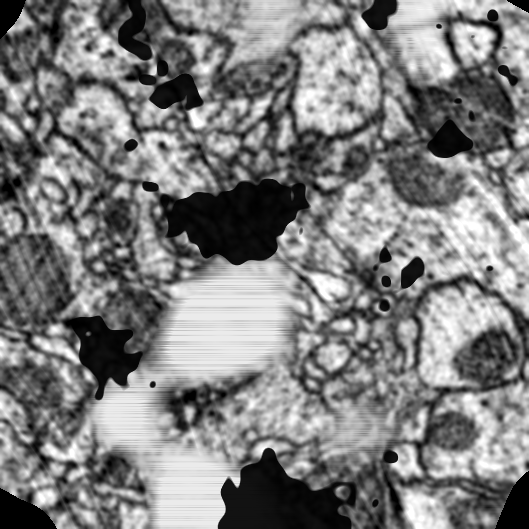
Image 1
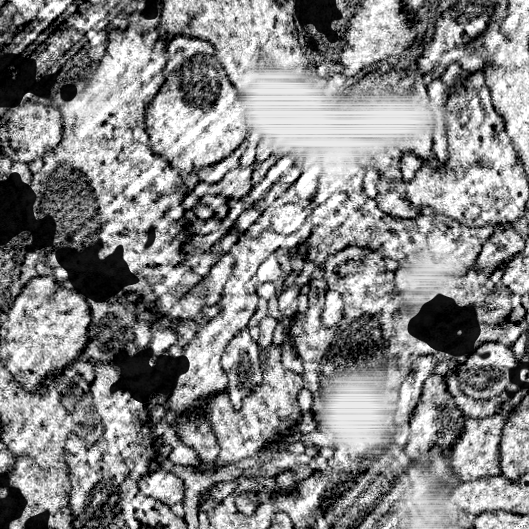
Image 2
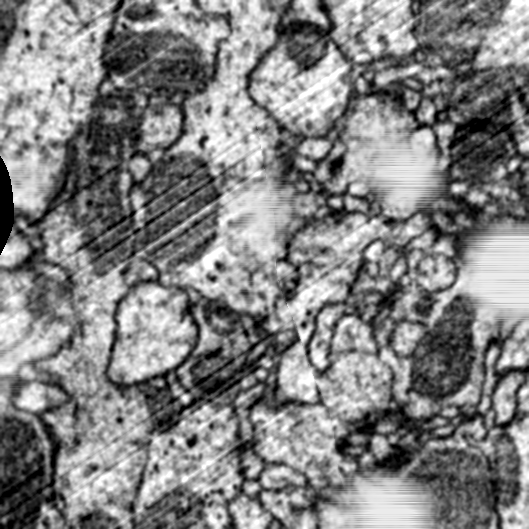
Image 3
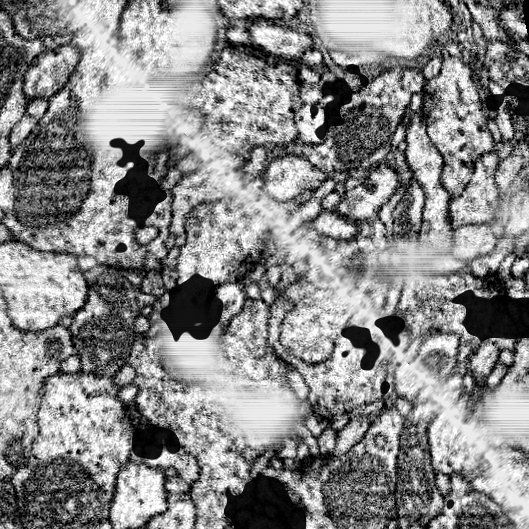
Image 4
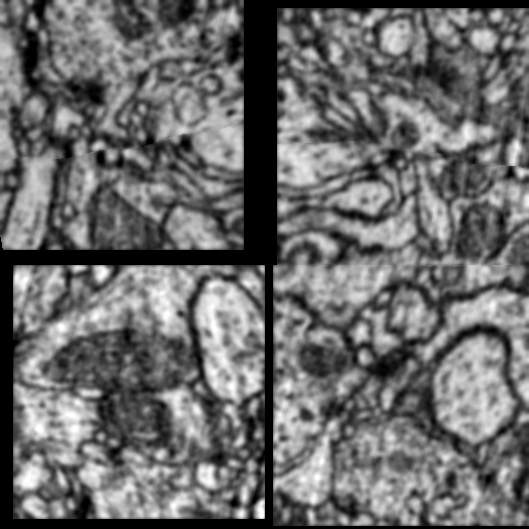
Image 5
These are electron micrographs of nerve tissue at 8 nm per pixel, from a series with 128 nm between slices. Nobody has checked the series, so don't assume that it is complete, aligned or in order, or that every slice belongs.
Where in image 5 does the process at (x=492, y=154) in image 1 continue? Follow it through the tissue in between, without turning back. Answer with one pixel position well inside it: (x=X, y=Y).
(x=357, y=332)

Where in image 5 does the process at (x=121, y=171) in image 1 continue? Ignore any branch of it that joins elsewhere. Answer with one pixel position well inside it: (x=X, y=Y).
(x=308, y=482)

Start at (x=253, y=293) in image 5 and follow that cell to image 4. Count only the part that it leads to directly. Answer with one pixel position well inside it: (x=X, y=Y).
(x=2, y=235)

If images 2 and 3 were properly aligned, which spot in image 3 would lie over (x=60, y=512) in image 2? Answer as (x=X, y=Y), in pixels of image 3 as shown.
(x=132, y=516)

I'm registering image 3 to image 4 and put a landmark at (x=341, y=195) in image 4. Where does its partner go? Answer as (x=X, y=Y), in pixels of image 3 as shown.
(x=460, y=213)

